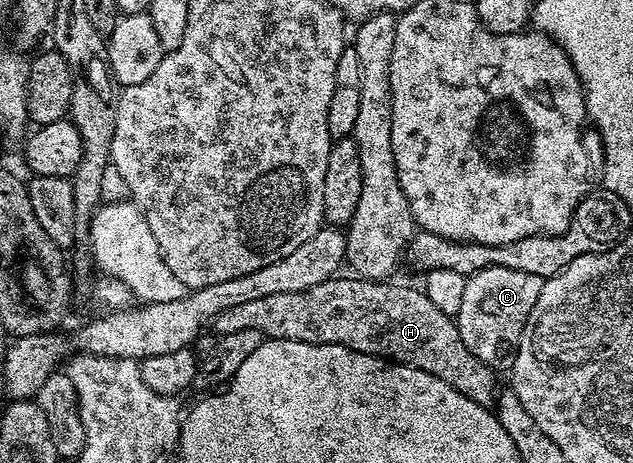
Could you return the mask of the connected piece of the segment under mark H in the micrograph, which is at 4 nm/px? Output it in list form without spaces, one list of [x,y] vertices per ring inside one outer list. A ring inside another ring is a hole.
[[[334,278],[324,280],[311,290],[303,290],[299,294],[267,294],[267,298],[259,298],[255,302],[243,302],[240,306],[231,306],[214,318],[211,328],[218,337],[236,334],[239,330],[259,330],[262,337],[270,340],[298,340],[308,344],[342,344],[356,352],[366,352],[372,356],[382,356],[392,360],[394,364],[406,364],[412,368],[423,370],[459,390],[471,402],[489,406],[499,395],[494,369],[487,367],[466,344],[457,329],[457,321],[452,316],[443,314],[431,303],[431,298],[420,288],[408,288],[405,284],[382,282],[380,280],[341,280]]]

